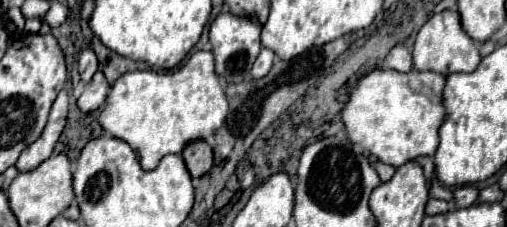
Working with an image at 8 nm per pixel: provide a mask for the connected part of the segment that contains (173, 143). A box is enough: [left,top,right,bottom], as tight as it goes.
[99,50,227,170]

